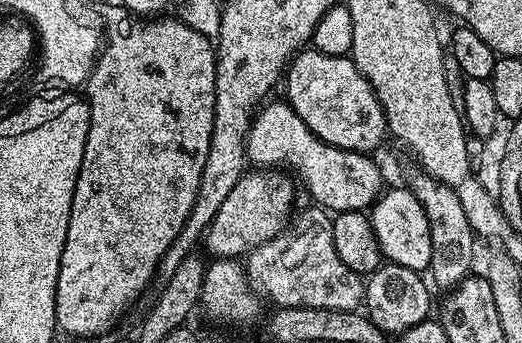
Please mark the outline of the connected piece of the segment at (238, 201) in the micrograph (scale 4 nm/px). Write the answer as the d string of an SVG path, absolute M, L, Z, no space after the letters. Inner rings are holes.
M254 168L243 174L228 200L220 204L220 212L216 212L205 232L204 246L214 253L215 259L238 260L268 240L277 238L287 229L295 209L294 186L295 179L278 168Z

